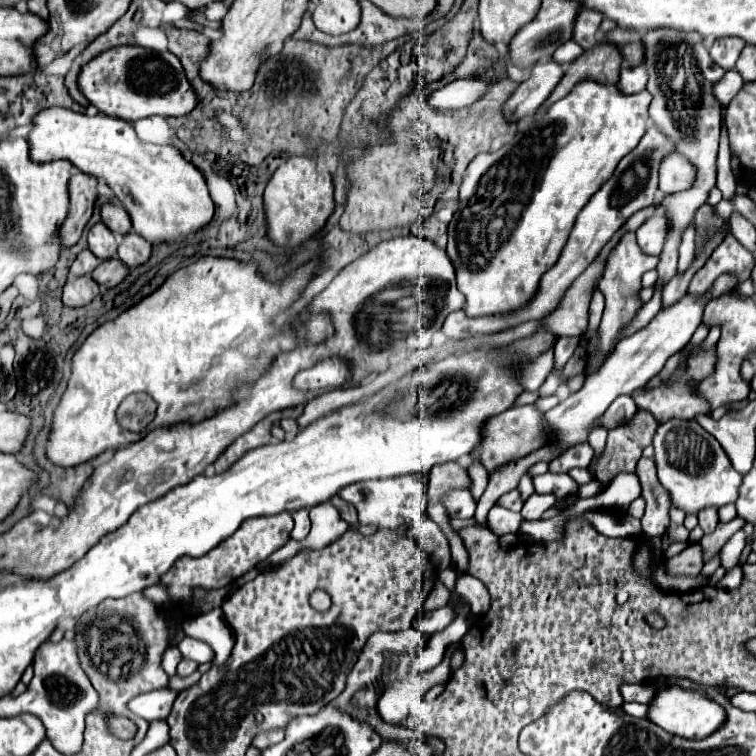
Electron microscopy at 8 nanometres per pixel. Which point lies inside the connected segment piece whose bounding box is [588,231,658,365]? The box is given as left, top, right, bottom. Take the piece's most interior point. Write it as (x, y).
(620, 283)

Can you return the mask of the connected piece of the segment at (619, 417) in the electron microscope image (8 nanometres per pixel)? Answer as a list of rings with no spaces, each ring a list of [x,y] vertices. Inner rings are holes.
[[[622,395],[618,397],[610,407],[608,411],[602,415],[602,419],[598,421],[600,425],[608,427],[608,429],[614,429],[616,425],[620,425],[622,421],[628,419],[628,415],[634,415],[638,411],[638,407],[634,402],[634,399],[630,395]]]

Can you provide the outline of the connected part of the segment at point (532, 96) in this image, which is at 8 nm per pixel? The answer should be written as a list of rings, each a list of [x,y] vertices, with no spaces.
[[[550,59],[544,63],[536,63],[532,67],[530,77],[518,85],[512,97],[504,105],[504,115],[510,121],[520,121],[524,115],[534,115],[538,107],[548,99],[554,87],[560,83],[564,69],[558,61]]]

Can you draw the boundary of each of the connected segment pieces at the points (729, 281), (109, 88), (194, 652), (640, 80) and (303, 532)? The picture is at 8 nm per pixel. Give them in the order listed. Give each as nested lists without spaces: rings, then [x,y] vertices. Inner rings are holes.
[[[722,275],[722,277],[716,279],[716,283],[714,283],[714,287],[712,287],[712,291],[710,291],[708,295],[710,295],[710,297],[712,297],[712,295],[722,295],[722,293],[730,291],[730,287],[734,287],[734,285],[736,285],[736,283],[734,283],[734,277]]]
[[[120,45],[90,59],[80,69],[78,87],[100,113],[126,121],[138,121],[150,115],[182,117],[196,105],[196,95],[178,57],[170,51],[152,51],[136,45]]]
[[[184,637],[178,643],[178,649],[184,659],[192,659],[196,663],[210,663],[214,659],[212,647],[200,639],[194,639],[194,637]]]
[[[638,65],[638,67],[622,67],[616,87],[622,93],[638,93],[638,91],[646,89],[646,81],[648,81],[648,75],[646,75],[646,69],[642,65]]]
[[[300,509],[292,513],[294,517],[294,529],[292,529],[292,539],[304,541],[310,533],[310,519],[308,519],[308,509]]]

